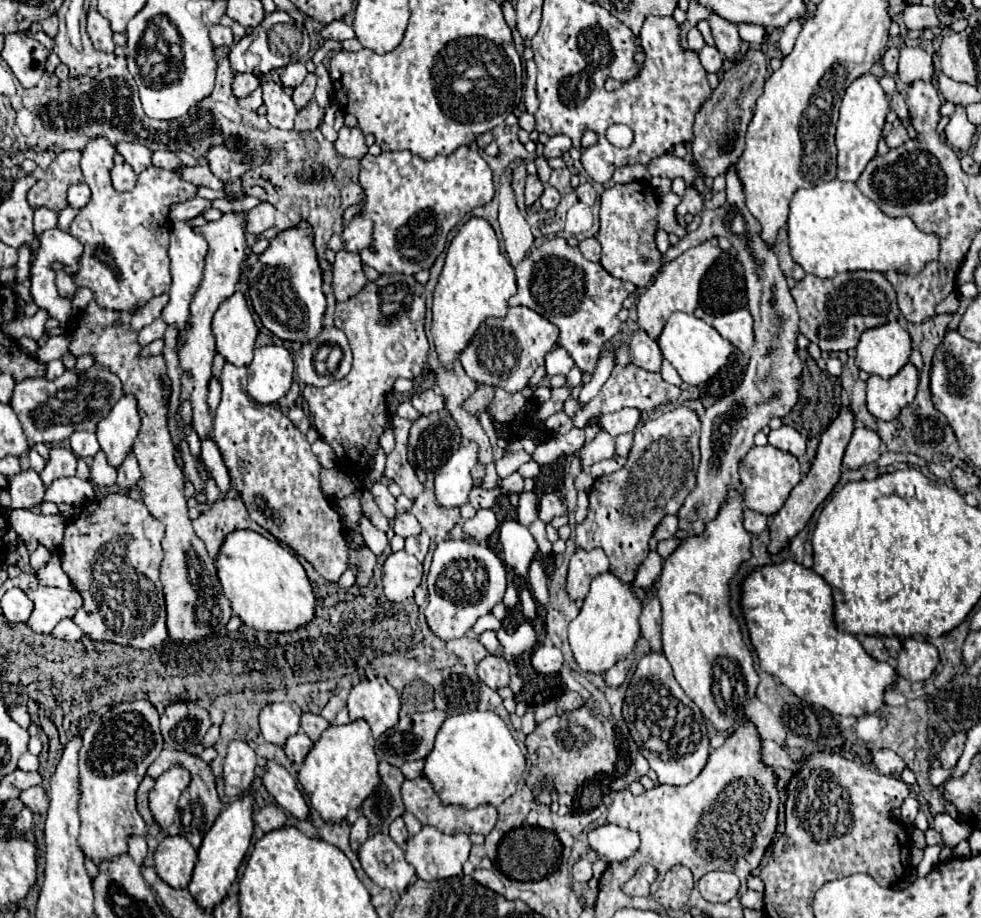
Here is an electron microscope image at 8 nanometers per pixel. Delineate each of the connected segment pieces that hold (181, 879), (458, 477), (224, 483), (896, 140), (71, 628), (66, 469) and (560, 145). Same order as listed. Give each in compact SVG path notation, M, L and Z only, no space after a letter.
M167 836L155 850L155 870L173 888L187 888L197 864L197 852L183 836Z
M463 442L447 460L447 464L435 476L435 496L445 508L463 506L473 488L471 470L477 464L479 446L475 442Z
M207 440L203 450L201 450L201 458L205 462L207 468L211 468L213 476L215 476L215 482L217 482L217 488L221 490L221 500L227 498L227 492L231 490L231 478L229 478L229 472L223 464L223 458L221 458L221 452L217 448L217 444L213 440Z
M895 126L895 128L885 136L885 142L887 142L889 148L897 148L897 146L905 144L907 140L909 140L909 136L907 136L907 130L905 130L903 126Z
M69 618L61 620L51 634L55 638L59 638L59 640L79 640L83 636L83 632L77 628L77 624L73 620L69 620Z
M51 448L49 460L41 472L41 480L45 482L45 486L49 486L55 478L75 476L75 468L77 468L77 456L71 450Z
M553 136L549 138L549 142L545 144L543 156L545 158L555 158L555 156L563 156L565 152L569 152L571 148L571 140L567 136Z

